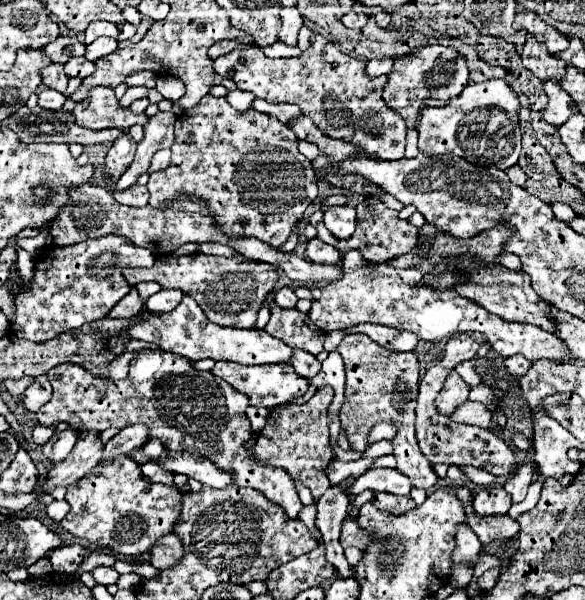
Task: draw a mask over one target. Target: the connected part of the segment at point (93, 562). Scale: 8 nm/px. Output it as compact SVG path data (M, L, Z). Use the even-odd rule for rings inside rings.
M93 550L91 554L89 554L89 558L81 564L83 568L81 568L81 572L77 572L77 574L83 574L83 572L91 572L91 570L95 570L97 566L113 566L115 564L115 556L109 556L109 554L105 554L105 552L99 552L99 550Z

